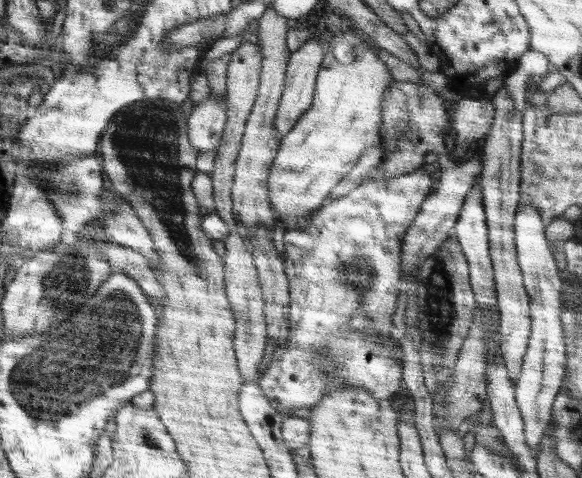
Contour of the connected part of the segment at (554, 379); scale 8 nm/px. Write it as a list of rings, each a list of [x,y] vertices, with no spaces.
[[[531,203],[520,205],[515,218],[517,262],[524,276],[525,289],[528,292],[529,316],[532,317],[532,337],[529,349],[524,357],[521,373],[517,375],[514,385],[515,400],[524,423],[524,435],[531,452],[538,454],[539,443],[545,429],[552,422],[552,409],[556,394],[563,387],[566,373],[566,341],[562,331],[561,287],[563,277],[556,265],[550,243],[544,235],[545,225],[537,207]]]

